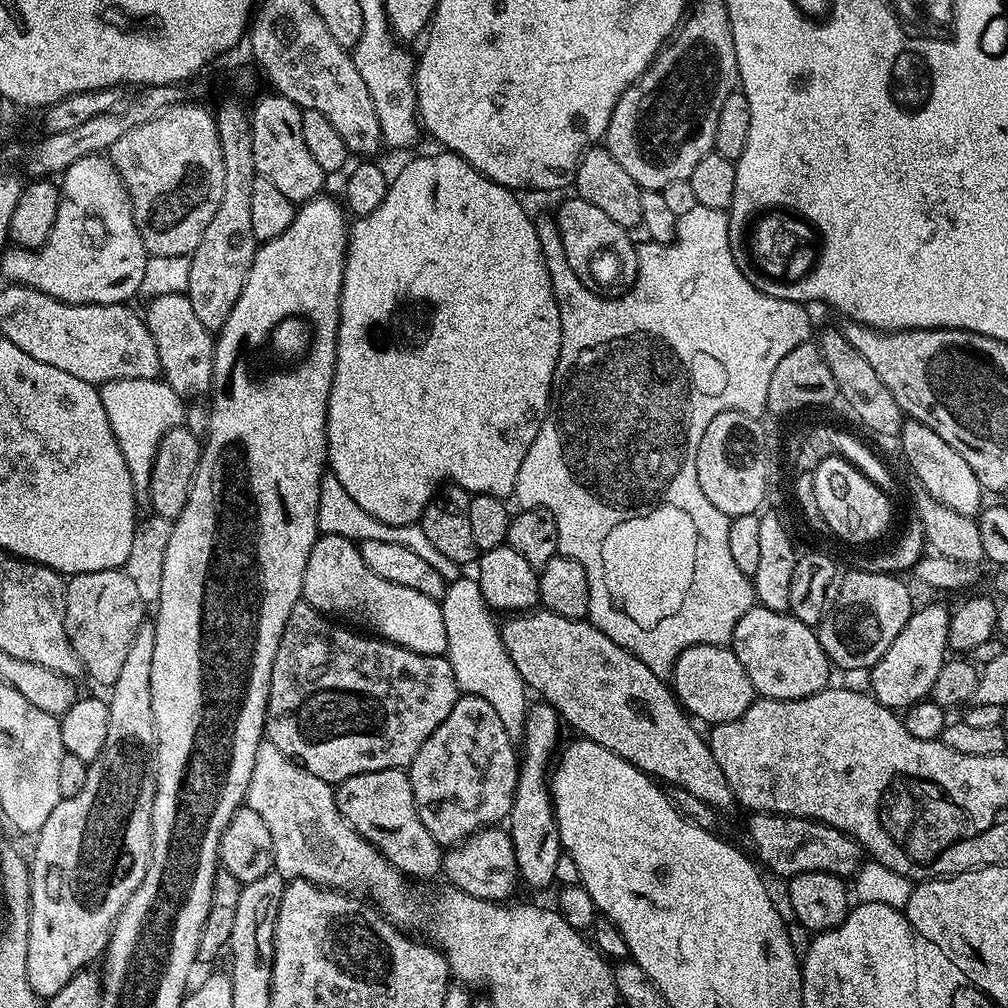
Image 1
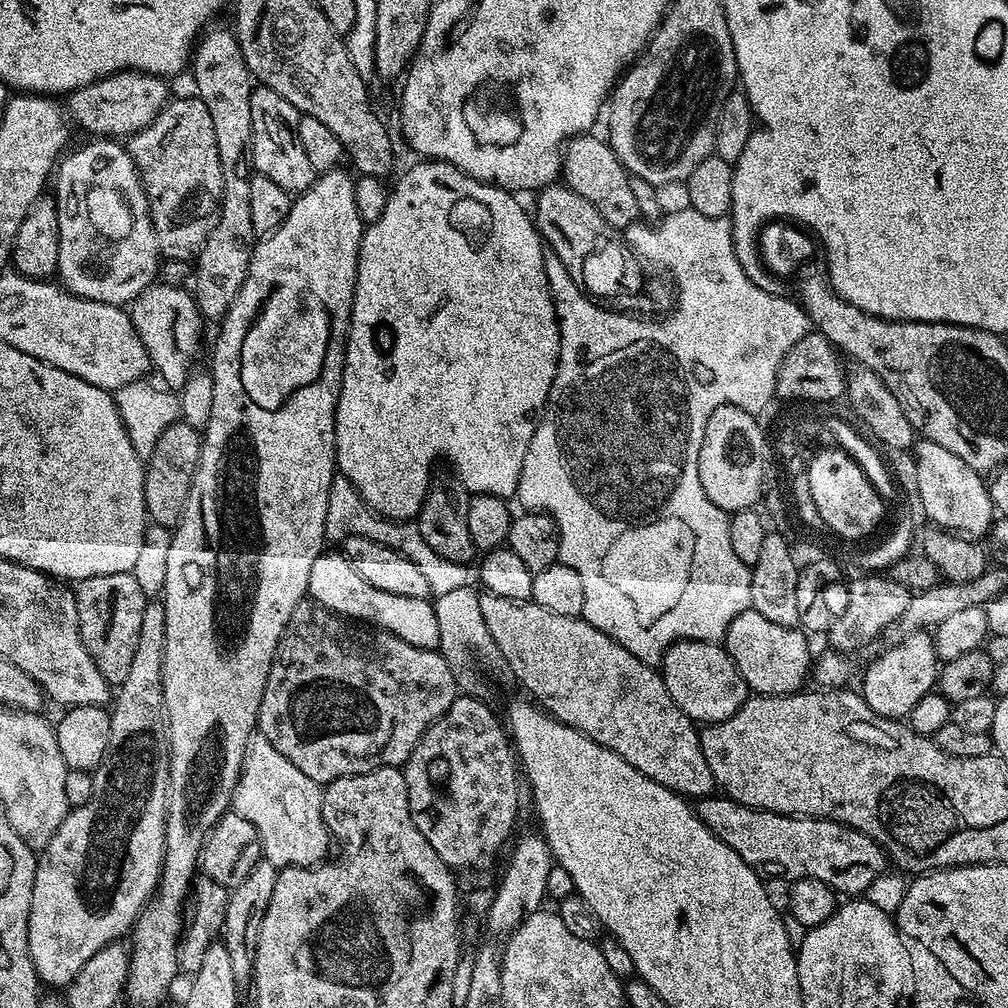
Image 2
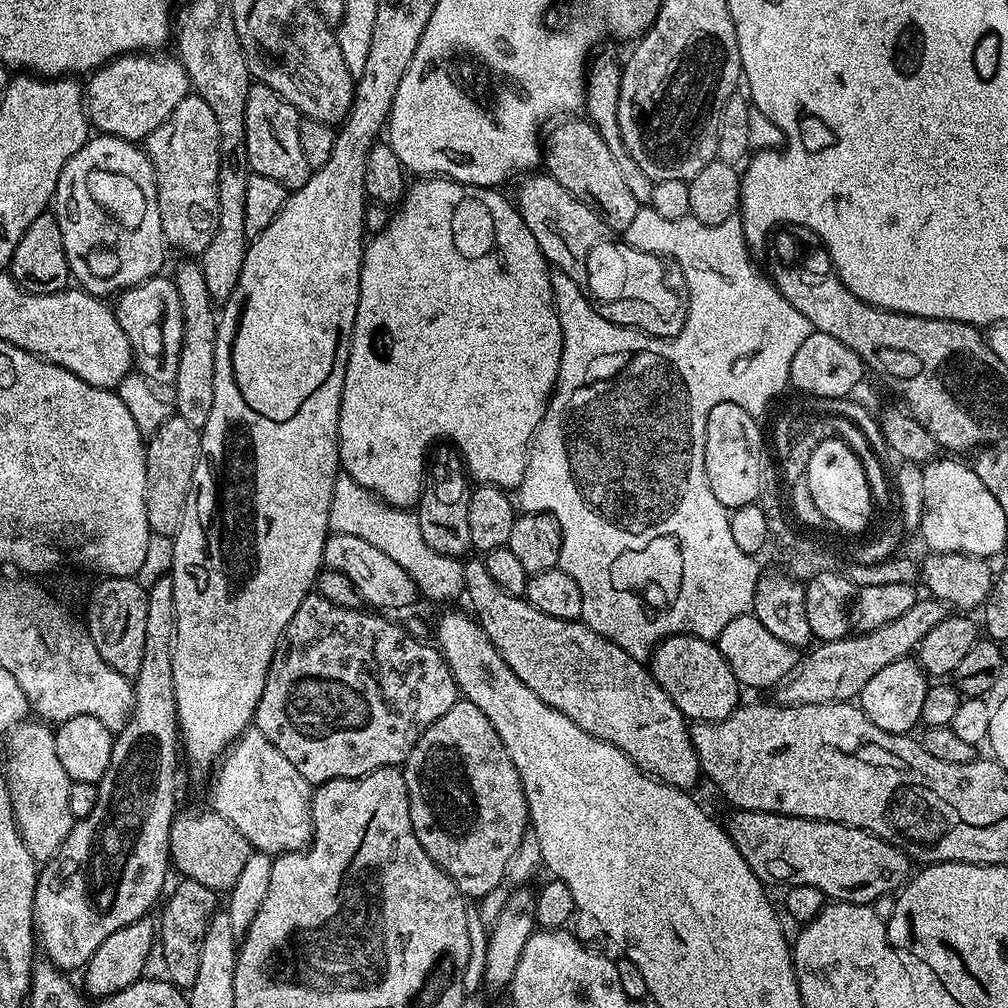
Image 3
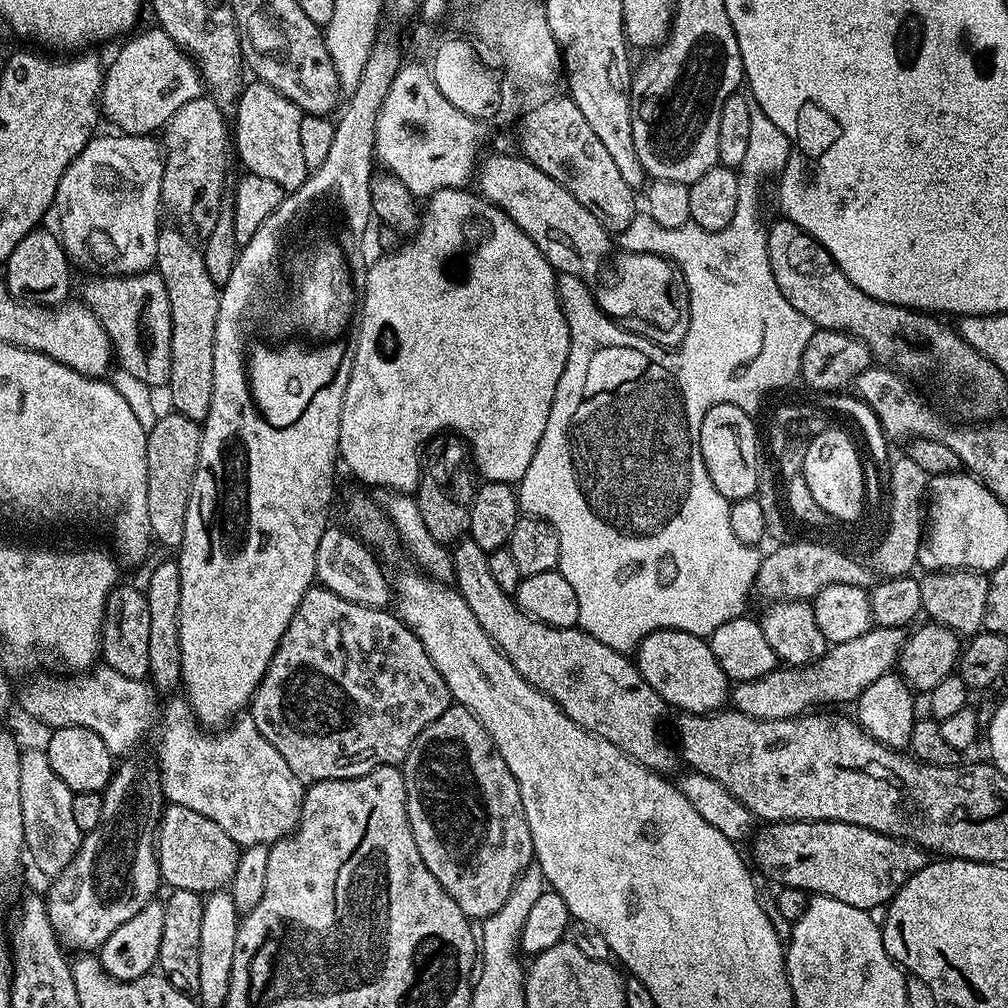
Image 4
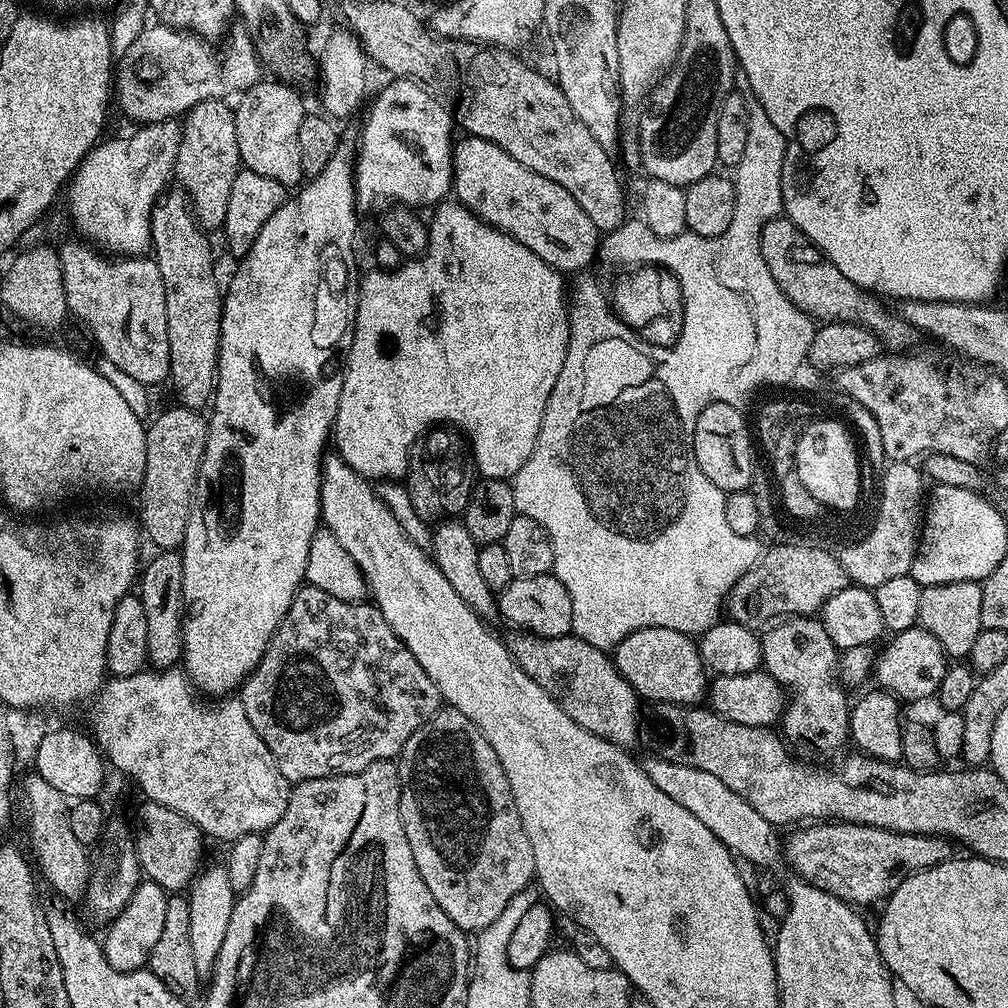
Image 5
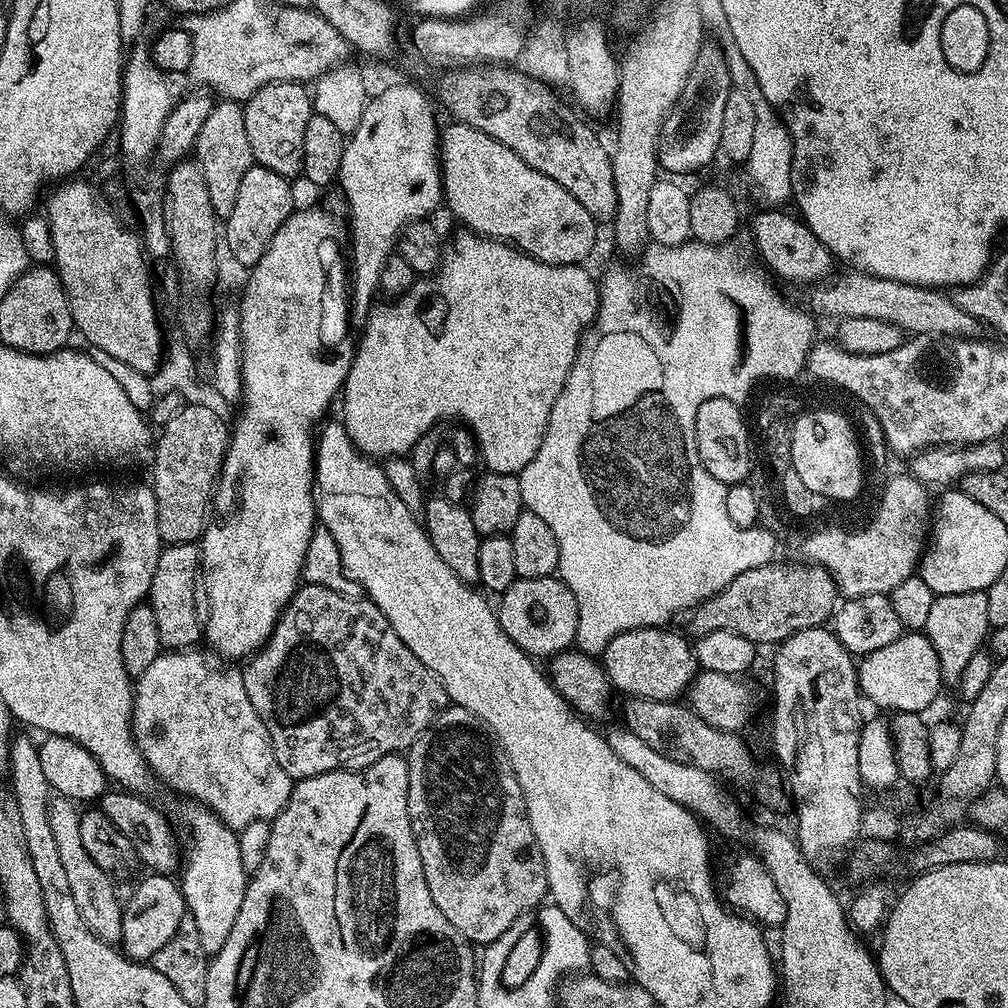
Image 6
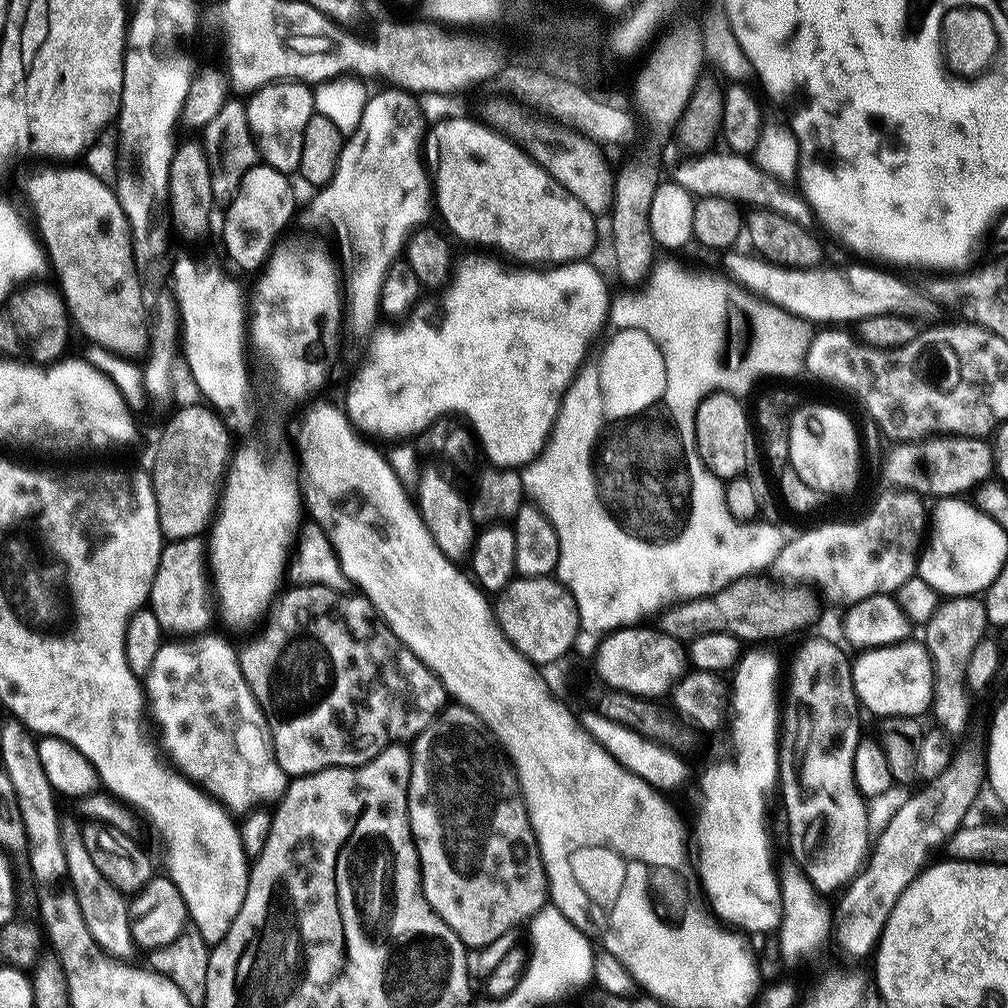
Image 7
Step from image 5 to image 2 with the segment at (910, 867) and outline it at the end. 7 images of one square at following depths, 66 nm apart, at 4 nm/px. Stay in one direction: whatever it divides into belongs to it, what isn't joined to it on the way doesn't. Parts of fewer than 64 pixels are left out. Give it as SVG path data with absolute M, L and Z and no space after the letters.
M724 794L697 799L694 811L730 850L734 850L761 877L777 876L791 882L814 878L826 882L844 898L856 898L867 893L870 882L884 875L890 861L866 834L833 820L818 820L814 816L784 816L764 808L751 808Z

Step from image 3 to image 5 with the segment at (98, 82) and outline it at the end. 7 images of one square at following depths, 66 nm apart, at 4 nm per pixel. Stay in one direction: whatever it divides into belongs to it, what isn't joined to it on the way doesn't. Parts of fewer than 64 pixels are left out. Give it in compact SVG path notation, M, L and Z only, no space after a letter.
M152 22L147 25L146 28L138 36L138 40L130 46L130 50L125 54L124 58L119 61L118 71L114 76L114 100L120 103L120 108L129 116L132 120L137 120L137 125L143 126L146 124L157 124L163 120L175 120L183 117L185 114L191 112L194 106L198 106L202 102L207 100L224 100L229 98L228 96L235 97L237 94L242 94L250 86L254 86L262 78L262 61L260 56L256 52L256 43L248 35L247 27L239 26L240 28L233 27L230 35L227 37L228 45L224 48L224 53L219 56L218 53L212 52L213 45L209 41L205 40L202 36L195 36L193 32L186 32L178 28L172 28L168 24L162 24L159 22Z

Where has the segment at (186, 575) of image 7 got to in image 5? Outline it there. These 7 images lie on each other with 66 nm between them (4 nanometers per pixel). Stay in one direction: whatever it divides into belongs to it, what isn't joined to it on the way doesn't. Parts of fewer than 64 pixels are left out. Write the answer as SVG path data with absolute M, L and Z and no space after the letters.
M164 550L156 555L160 556L154 557L149 564L147 561L143 569L138 595L146 610L148 664L156 670L172 670L184 659L184 557L176 550Z

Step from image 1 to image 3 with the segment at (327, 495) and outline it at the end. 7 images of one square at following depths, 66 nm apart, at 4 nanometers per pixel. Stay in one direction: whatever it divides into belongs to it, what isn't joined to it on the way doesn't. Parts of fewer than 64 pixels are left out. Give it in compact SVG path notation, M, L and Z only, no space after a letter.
M347 474L336 477L334 494L330 494L329 533L350 534L353 538L362 538L370 546L378 546L382 554L394 558L410 578L414 578L417 593L428 600L456 600L465 595L464 560L455 556L438 554L426 542L422 535L422 526L418 526L415 511L407 508L395 508L372 492L366 491L354 478Z

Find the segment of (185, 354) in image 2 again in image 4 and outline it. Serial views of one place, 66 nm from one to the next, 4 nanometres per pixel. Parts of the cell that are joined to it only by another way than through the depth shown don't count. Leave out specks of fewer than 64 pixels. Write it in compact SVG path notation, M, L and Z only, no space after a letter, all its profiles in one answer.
M156 270L138 272L134 276L96 276L89 280L92 281L84 288L83 303L95 314L98 322L102 322L119 367L150 386L167 385L171 378L171 306L166 282Z

